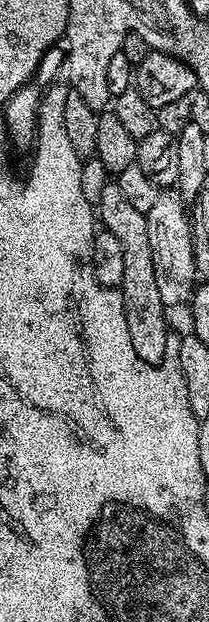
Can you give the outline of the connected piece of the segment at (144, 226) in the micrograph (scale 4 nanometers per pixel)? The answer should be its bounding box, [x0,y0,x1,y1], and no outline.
[97,181,168,365]

